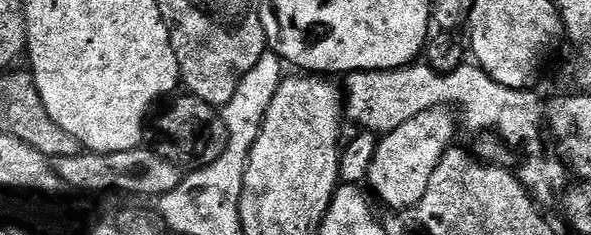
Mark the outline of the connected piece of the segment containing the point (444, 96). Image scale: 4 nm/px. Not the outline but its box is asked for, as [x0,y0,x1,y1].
[343,62,566,201]

